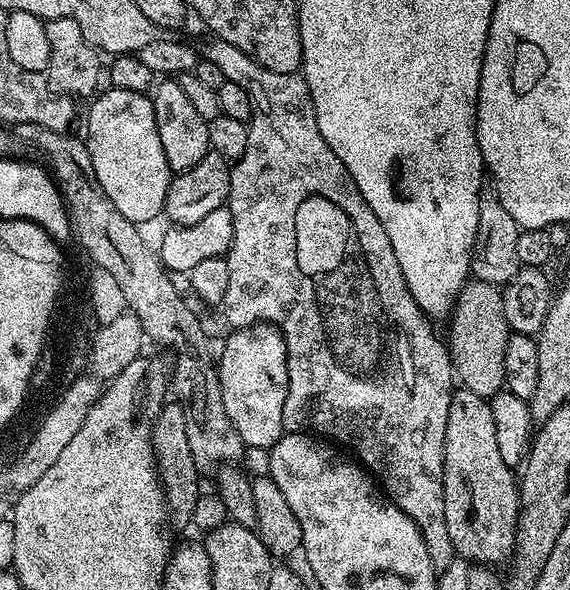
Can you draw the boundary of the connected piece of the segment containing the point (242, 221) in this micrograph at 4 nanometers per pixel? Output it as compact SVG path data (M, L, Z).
M212 37L209 45L202 49L203 60L217 65L222 70L225 81L238 83L252 104L252 120L247 122L248 138L246 151L231 166L230 187L226 202L230 215L234 219L234 239L229 247L226 260L229 265L230 279L222 304L224 317L232 329L245 329L248 325L267 323L276 326L284 336L286 355L288 356L288 390L286 403L282 407L282 423L289 433L316 434L333 442L341 441L348 449L353 449L355 460L368 470L369 474L382 486L383 492L396 506L404 512L418 527L422 539L426 543L426 551L430 551L430 563L434 563L437 571L444 570L454 556L450 535L446 527L446 507L444 506L444 444L446 443L446 415L450 415L450 399L454 392L454 374L452 357L448 354L447 344L436 338L432 330L433 322L425 317L424 312L414 303L414 295L410 295L410 287L406 287L406 279L402 275L402 267L398 267L398 259L394 255L394 247L390 247L390 235L386 235L386 227L378 223L378 215L370 211L366 199L362 199L362 191L354 183L350 171L342 167L342 159L330 151L330 143L322 139L322 131L318 131L318 119L314 111L314 103L310 95L310 87L300 73L279 73L262 67L246 51L238 51L234 43L226 43L221 37Z

